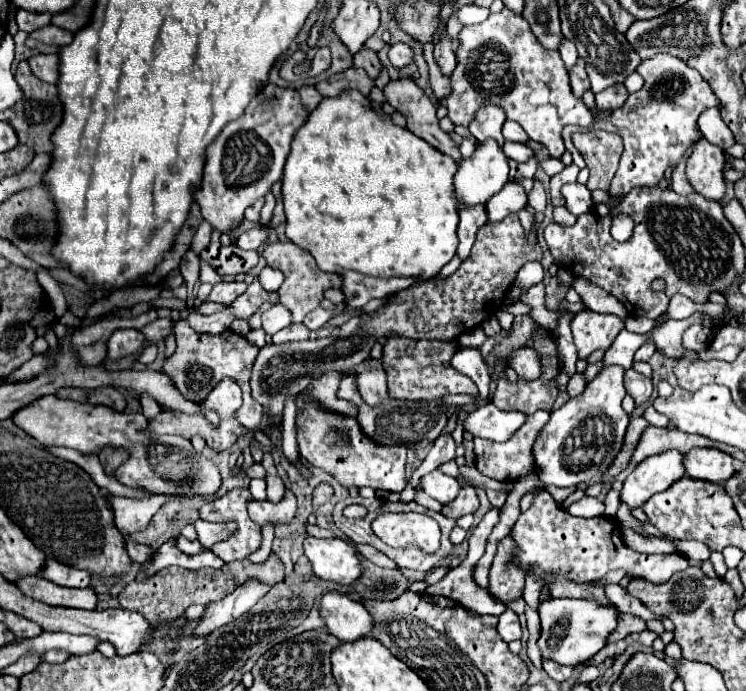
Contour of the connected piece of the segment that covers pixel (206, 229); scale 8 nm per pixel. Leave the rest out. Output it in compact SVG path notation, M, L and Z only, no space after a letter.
M203 222L203 224L199 226L199 230L197 230L195 238L193 238L193 244L191 244L190 249L195 250L195 252L199 254L199 252L201 252L205 246L209 246L211 232L213 232L213 228L211 228L207 222Z

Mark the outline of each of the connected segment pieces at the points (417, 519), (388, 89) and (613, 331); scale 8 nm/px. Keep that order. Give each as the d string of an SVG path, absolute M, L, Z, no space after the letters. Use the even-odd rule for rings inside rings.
M381 514L373 520L371 528L389 546L415 544L425 554L433 554L439 550L441 530L438 523L427 514Z
M399 78L395 82L389 82L385 88L385 98L387 102L399 110L401 114L405 114L407 118L407 128L423 138L425 142L429 142L431 146L435 146L439 152L459 160L459 148L455 146L455 142L449 138L449 134L445 134L439 128L439 120L435 116L435 104L427 98L427 94L409 78Z
M593 310L577 312L571 320L571 332L579 358L585 360L595 350L607 350L623 328L625 320L615 314L597 314Z

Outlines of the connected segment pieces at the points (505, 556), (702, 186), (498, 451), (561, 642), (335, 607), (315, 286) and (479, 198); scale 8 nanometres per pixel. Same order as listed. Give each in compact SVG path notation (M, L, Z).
M509 536L501 540L489 572L487 592L501 604L509 604L511 600L517 600L523 596L525 578L523 578L523 572L515 564L511 564L513 550L515 550L515 542Z
M701 138L695 142L693 152L687 158L687 180L701 196L709 200L719 200L725 194L723 164L723 150Z
M535 412L527 418L527 422L513 434L511 440L499 444L499 442L491 442L491 440L485 440L485 438L473 438L473 444L475 444L475 454L477 454L477 470L493 480L499 480L499 482L513 482L517 480L519 476L527 474L533 466L533 460L531 460L531 444L535 440L535 436L539 434L539 428L543 428L543 424L547 424L549 420L549 412Z
M555 598L551 602L541 602L541 638L537 642L541 656L563 666L575 667L581 662L591 660L607 642L609 632L617 626L615 606L601 606L591 600L571 600Z
M335 590L325 592L321 596L321 608L319 614L329 630L329 634L337 636L341 642L351 642L363 636L371 634L373 618L363 608L361 602L351 600L345 594L339 594Z
M293 242L269 244L265 248L263 256L271 268L281 270L285 274L285 284L279 288L279 296L281 296L281 304L285 304L293 312L293 322L303 322L303 318L321 304L323 292L327 288L341 288L341 276L339 274L329 274L329 272L319 270L313 256L309 252L303 252Z
M495 140L481 142L473 156L465 158L453 178L457 206L485 204L509 180L509 164Z

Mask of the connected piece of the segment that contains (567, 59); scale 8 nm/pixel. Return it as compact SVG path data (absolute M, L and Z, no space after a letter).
M567 38L563 40L563 44L561 44L561 48L559 48L559 54L561 54L561 58L563 58L563 62L565 62L565 68L567 68L567 70L571 70L571 68L575 66L577 58L579 58L575 44L573 44L571 40L567 40Z

